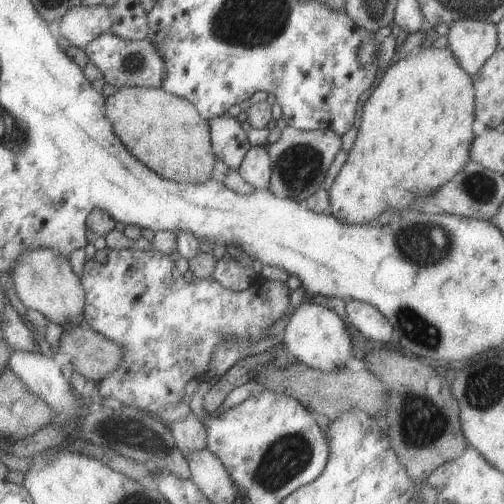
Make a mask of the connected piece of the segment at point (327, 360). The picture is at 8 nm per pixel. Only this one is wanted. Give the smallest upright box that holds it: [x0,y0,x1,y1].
[281,301,353,372]

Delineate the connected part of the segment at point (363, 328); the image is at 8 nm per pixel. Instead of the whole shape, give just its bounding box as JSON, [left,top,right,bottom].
[344,298,395,344]

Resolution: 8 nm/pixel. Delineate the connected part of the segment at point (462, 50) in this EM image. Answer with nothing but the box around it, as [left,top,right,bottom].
[446,20,498,77]

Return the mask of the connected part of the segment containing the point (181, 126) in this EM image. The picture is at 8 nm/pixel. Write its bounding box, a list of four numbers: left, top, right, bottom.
[105,88,213,184]

